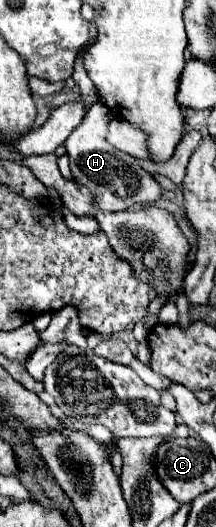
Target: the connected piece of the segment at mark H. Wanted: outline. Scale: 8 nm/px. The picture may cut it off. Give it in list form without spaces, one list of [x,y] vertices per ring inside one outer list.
[[[102,103],[92,105],[88,115],[84,117],[84,123],[80,123],[80,127],[76,127],[76,131],[72,131],[72,135],[66,139],[66,151],[70,155],[70,169],[74,181],[88,187],[94,205],[104,211],[124,211],[140,203],[160,199],[162,189],[156,179],[148,171],[144,171],[134,157],[114,149],[106,141],[110,123],[108,115],[110,111]]]

